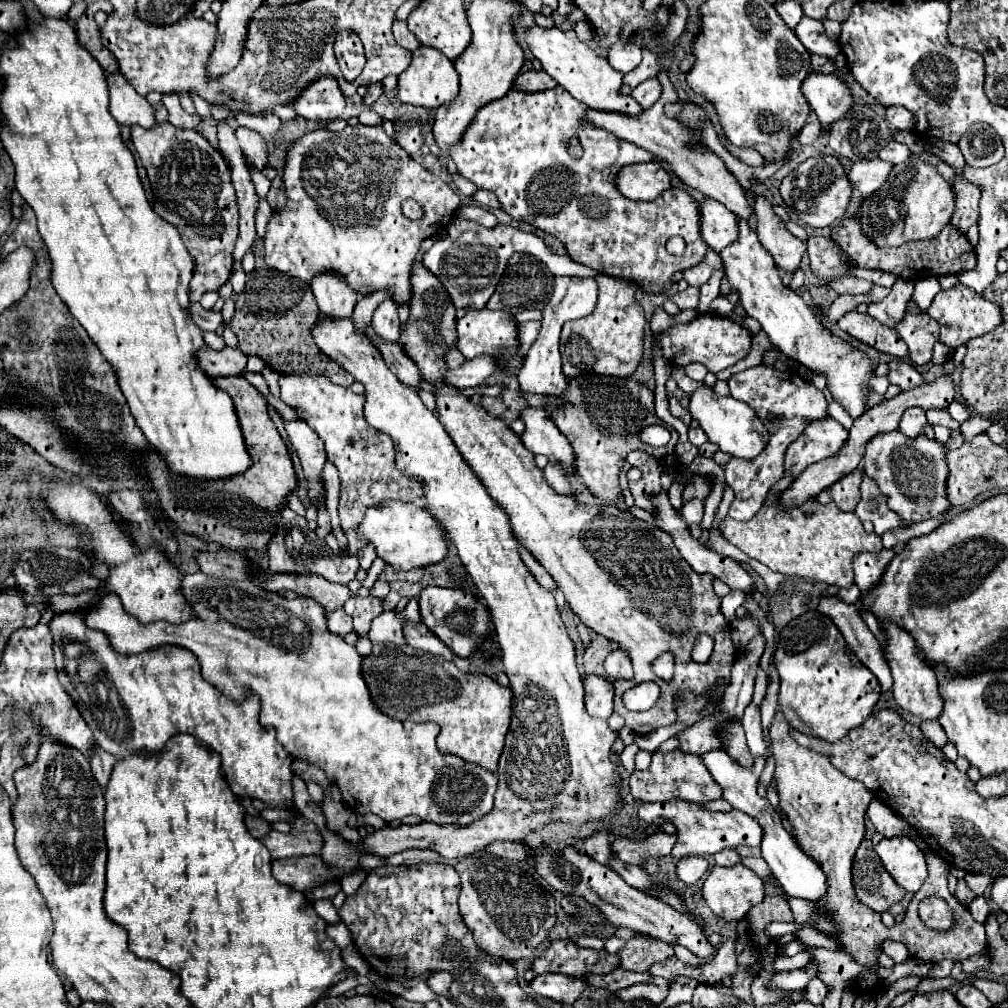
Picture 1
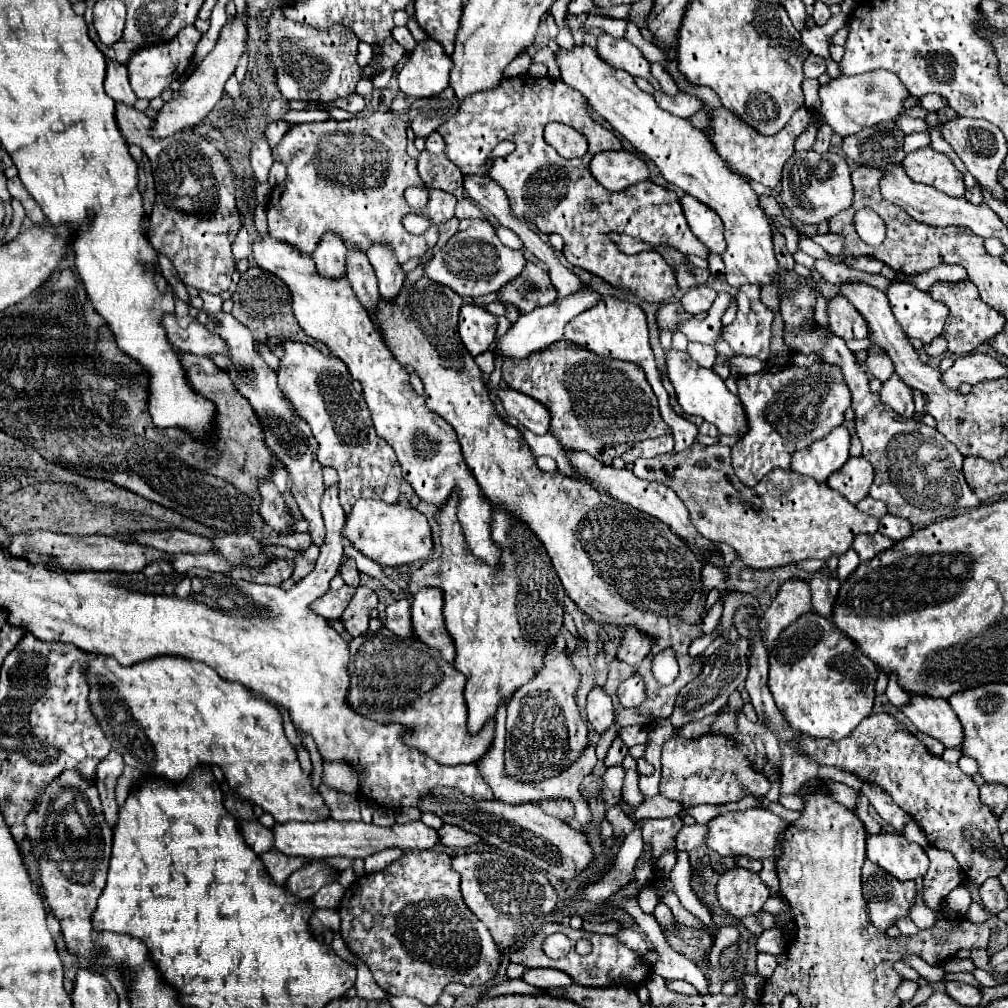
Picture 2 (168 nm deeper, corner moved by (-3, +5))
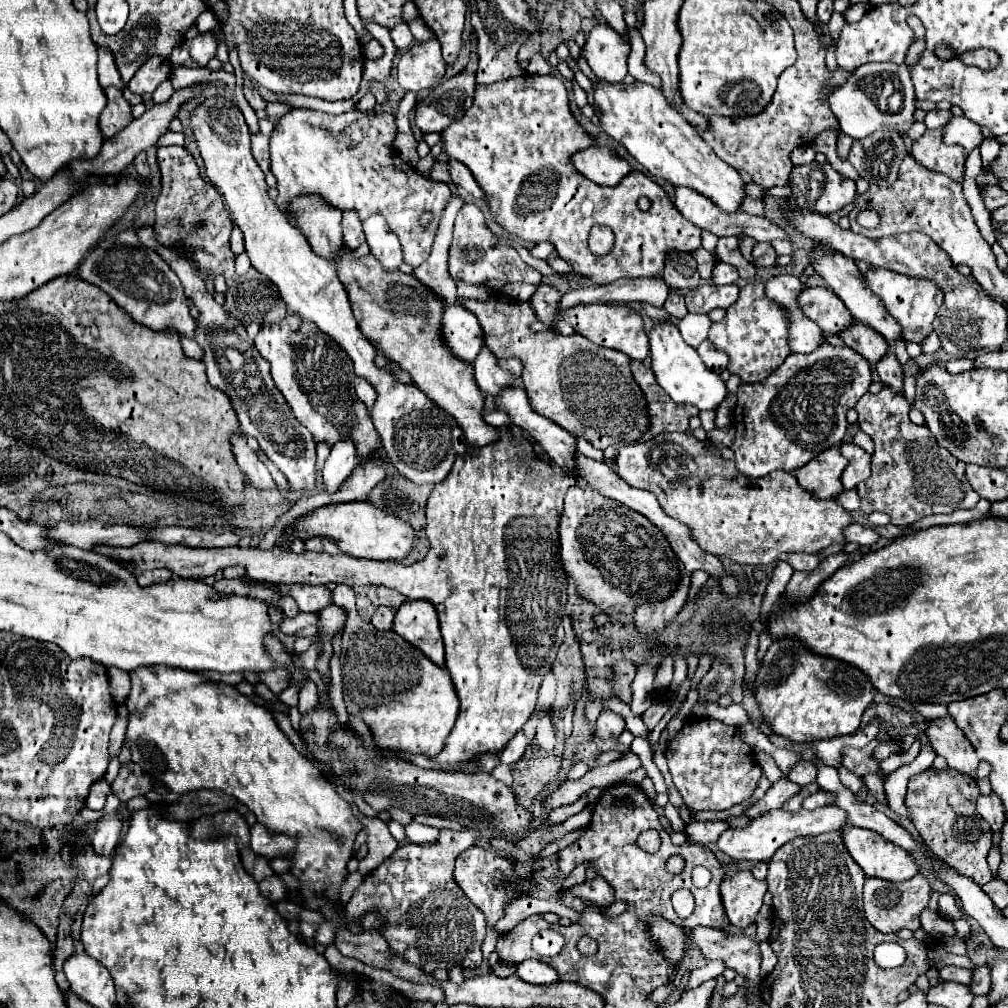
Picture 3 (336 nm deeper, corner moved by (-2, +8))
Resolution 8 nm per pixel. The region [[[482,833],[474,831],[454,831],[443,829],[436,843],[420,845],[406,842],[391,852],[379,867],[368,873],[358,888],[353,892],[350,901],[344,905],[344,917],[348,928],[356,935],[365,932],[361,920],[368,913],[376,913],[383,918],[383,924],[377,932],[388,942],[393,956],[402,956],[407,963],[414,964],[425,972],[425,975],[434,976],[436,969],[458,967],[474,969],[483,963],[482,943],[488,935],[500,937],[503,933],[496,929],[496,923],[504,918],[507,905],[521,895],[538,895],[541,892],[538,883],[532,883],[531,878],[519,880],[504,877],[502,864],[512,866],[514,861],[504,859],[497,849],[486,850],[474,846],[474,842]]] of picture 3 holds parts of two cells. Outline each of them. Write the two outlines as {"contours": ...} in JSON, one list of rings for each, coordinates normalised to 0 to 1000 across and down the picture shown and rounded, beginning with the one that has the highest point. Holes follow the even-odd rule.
{"contours":[[[[439,822],[433,836],[429,838],[417,838],[403,835],[388,845],[376,860],[365,866],[355,881],[350,885],[347,894],[341,898],[341,910],[345,921],[353,928],[362,925],[358,913],[365,906],[373,906],[380,911],[380,917],[374,925],[385,935],[390,948],[399,948],[404,955],[411,956],[422,964],[422,967],[431,968],[433,961],[454,959],[470,961],[477,959],[479,955],[478,936],[483,925],[483,914],[480,906],[474,902],[466,892],[460,888],[458,882],[450,873],[452,851],[455,846],[462,844],[478,826],[470,824],[450,824]]],[[[466,839],[462,844],[454,847],[450,862],[450,873],[454,876],[460,888],[480,906],[483,914],[483,927],[486,928],[487,926],[492,930],[499,927],[498,924],[492,922],[492,916],[500,911],[503,898],[506,898],[510,892],[514,892],[517,888],[534,888],[537,885],[536,878],[528,876],[526,870],[519,873],[507,871],[508,874],[504,874],[500,870],[498,857],[508,859],[511,856],[497,850],[493,842],[482,843]]]]}

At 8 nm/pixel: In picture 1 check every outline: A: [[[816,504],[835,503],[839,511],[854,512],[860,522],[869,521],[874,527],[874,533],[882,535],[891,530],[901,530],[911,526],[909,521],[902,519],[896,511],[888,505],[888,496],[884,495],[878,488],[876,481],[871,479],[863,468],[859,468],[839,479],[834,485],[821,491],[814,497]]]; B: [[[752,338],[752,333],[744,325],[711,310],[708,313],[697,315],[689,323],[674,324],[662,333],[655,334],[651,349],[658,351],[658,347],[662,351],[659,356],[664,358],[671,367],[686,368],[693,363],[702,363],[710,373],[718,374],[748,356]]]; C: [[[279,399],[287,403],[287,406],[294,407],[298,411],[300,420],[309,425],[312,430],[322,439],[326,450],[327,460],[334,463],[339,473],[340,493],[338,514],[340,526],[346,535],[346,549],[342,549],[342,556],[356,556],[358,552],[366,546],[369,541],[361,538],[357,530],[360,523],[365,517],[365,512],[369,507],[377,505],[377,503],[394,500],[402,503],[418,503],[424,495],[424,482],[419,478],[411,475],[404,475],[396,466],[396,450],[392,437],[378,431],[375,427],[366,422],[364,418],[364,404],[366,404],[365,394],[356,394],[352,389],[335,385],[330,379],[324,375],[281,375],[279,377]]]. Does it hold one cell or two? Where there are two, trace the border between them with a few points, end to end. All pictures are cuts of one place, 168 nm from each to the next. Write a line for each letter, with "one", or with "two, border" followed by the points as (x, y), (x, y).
A: two, border (861, 468), (860, 496), (853, 511)
B: one
C: one

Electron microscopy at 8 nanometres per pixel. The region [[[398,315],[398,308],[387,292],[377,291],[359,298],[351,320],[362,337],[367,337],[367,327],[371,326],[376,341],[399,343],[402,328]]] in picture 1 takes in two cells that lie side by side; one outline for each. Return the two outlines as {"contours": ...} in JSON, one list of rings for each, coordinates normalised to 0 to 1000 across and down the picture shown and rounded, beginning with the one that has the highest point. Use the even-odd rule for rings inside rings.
{"contours":[[[[374,289],[363,295],[357,295],[349,312],[349,321],[357,333],[364,334],[364,324],[368,321],[372,305],[384,297],[384,290]]],[[[385,295],[372,305],[367,323],[373,338],[396,340],[399,325],[395,313],[394,304]]]]}

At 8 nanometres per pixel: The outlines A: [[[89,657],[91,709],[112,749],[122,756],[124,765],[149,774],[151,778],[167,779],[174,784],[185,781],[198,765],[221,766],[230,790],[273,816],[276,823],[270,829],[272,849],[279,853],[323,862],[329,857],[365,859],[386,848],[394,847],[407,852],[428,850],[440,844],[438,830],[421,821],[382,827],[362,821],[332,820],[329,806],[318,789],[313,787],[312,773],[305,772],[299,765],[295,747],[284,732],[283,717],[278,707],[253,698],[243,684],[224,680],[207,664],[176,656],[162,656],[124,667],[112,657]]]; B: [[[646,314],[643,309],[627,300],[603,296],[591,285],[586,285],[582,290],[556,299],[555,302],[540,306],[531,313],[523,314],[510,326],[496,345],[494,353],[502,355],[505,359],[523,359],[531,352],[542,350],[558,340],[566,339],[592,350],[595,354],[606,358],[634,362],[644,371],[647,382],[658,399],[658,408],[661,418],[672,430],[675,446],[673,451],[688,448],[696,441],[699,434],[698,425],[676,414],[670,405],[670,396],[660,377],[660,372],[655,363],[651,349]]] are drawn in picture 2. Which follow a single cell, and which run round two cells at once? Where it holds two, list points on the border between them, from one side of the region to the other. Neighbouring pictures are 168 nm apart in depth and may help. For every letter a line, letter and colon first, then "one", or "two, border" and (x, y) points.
A: two, border (330, 818), (320, 818), (315, 821), (290, 820), (284, 823), (276, 823)
B: two, border (601, 296), (596, 304), (575, 315), (564, 326), (564, 338)

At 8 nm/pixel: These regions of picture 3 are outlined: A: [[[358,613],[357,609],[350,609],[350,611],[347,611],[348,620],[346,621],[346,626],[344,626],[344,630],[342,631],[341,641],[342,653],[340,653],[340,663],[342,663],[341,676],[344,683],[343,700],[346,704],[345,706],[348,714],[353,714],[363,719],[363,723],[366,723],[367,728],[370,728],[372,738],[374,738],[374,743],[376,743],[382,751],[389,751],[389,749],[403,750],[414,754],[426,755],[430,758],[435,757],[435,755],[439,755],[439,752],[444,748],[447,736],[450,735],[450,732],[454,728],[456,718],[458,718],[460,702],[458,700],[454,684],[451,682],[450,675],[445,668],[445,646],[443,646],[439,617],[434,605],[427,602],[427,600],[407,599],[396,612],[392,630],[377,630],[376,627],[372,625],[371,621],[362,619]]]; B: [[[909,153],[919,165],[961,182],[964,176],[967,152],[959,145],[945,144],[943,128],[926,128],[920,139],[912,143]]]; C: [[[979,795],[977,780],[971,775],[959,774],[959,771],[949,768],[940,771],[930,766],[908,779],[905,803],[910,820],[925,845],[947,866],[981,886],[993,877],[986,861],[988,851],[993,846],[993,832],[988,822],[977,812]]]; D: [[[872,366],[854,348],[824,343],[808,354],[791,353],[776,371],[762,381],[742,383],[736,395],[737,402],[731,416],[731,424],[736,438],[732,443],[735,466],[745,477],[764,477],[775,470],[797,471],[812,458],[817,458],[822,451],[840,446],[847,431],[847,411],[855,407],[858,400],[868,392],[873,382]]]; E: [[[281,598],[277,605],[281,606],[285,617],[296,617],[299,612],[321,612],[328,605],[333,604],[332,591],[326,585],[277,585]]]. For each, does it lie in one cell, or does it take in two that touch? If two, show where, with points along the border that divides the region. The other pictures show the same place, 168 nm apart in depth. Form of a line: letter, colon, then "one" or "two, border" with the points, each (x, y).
A: two, border (392, 630), (417, 647), (438, 666), (444, 667)
B: one
C: one
D: one
E: two, border (281, 596), (290, 595), (294, 599), (299, 611)

